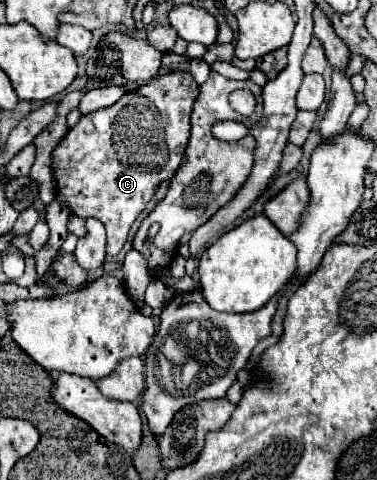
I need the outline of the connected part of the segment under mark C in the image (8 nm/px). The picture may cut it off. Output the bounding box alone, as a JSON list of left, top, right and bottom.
[53,70,199,256]

